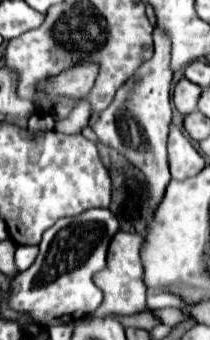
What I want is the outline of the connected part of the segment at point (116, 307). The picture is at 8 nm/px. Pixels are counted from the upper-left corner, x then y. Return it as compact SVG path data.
M118 232L108 248L108 264L102 272L94 276L94 284L104 292L102 306L94 312L98 314L118 314L118 316L134 316L146 310L146 284L144 284L144 266L142 266L142 244L144 236Z

